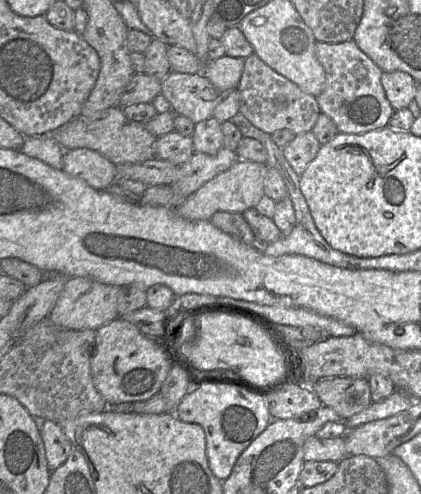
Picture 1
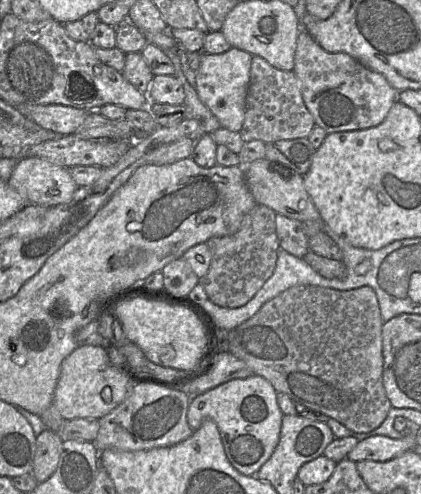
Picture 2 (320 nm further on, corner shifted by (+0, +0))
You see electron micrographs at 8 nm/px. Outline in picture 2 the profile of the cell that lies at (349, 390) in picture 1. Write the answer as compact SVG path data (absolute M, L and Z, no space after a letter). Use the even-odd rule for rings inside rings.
M298 285L287 289L268 301L253 317L229 331L228 352L244 361L253 374L268 380L277 392L283 392L293 401L307 407L308 409L322 413L331 419L335 419L353 432L369 433L378 428L384 422L392 407L383 385L383 323L384 321L381 317L377 296L371 287L362 286L350 290L335 290L319 286Z

